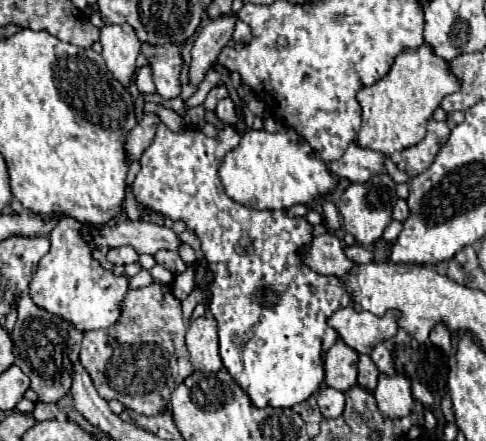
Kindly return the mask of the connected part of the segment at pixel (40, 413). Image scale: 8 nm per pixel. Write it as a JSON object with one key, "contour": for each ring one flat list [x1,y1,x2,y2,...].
{"contour":[[38,401,34,411,32,411,32,417,36,421,46,421,46,419,54,419,56,413,58,413,56,403,42,403,42,401]]}

